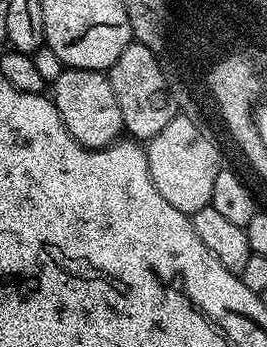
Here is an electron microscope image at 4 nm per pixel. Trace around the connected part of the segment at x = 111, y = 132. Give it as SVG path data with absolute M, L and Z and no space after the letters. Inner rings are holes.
M66 68L53 84L53 91L53 102L65 129L69 129L81 146L90 149L110 148L124 134L121 109L117 109L113 85L104 72Z

